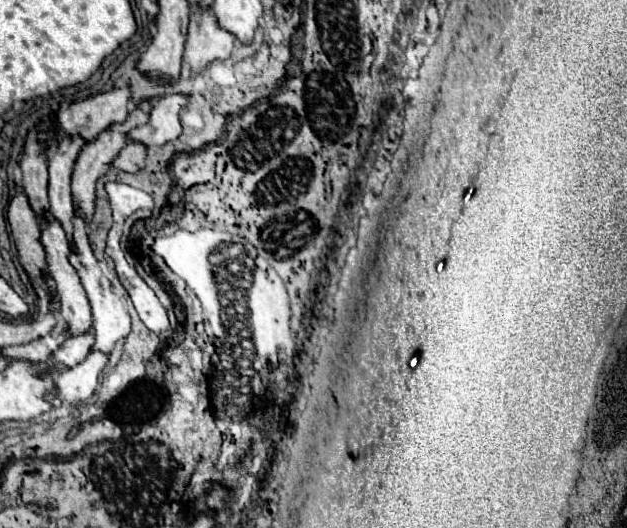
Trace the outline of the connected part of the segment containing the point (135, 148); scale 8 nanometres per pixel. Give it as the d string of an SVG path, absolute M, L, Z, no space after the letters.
M127 143L119 153L117 161L113 163L113 167L133 173L145 165L145 157L147 157L147 147L143 147L143 143Z

